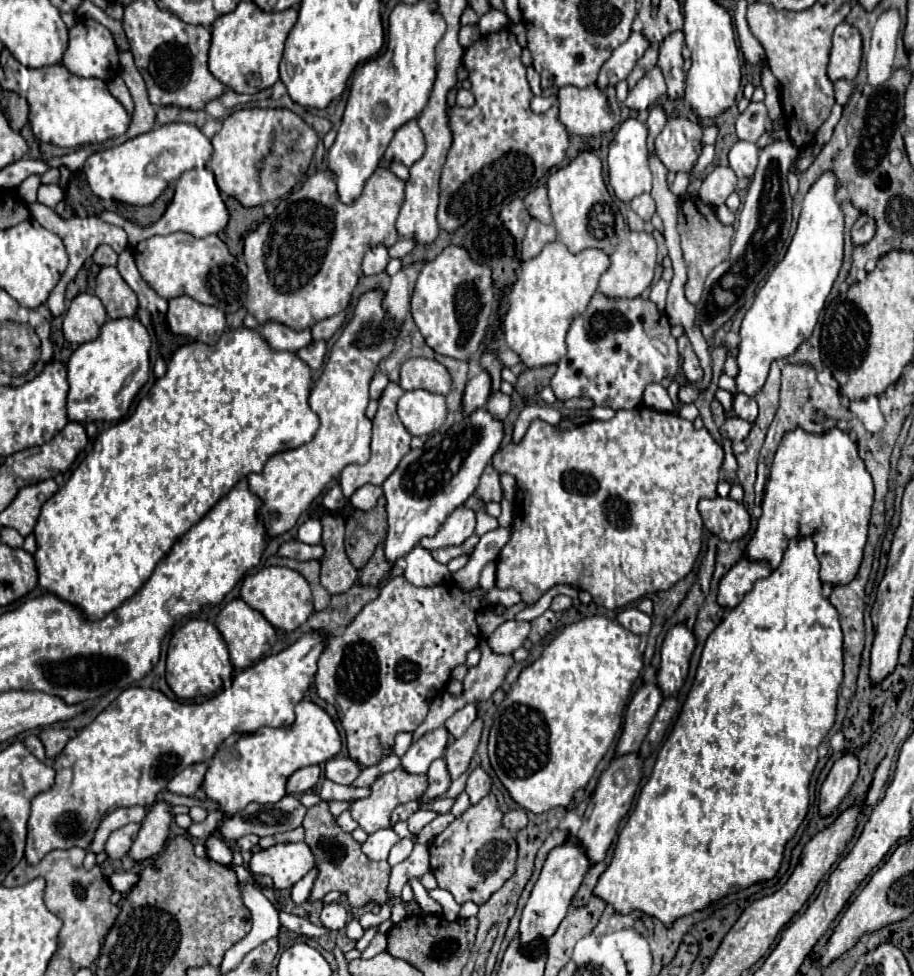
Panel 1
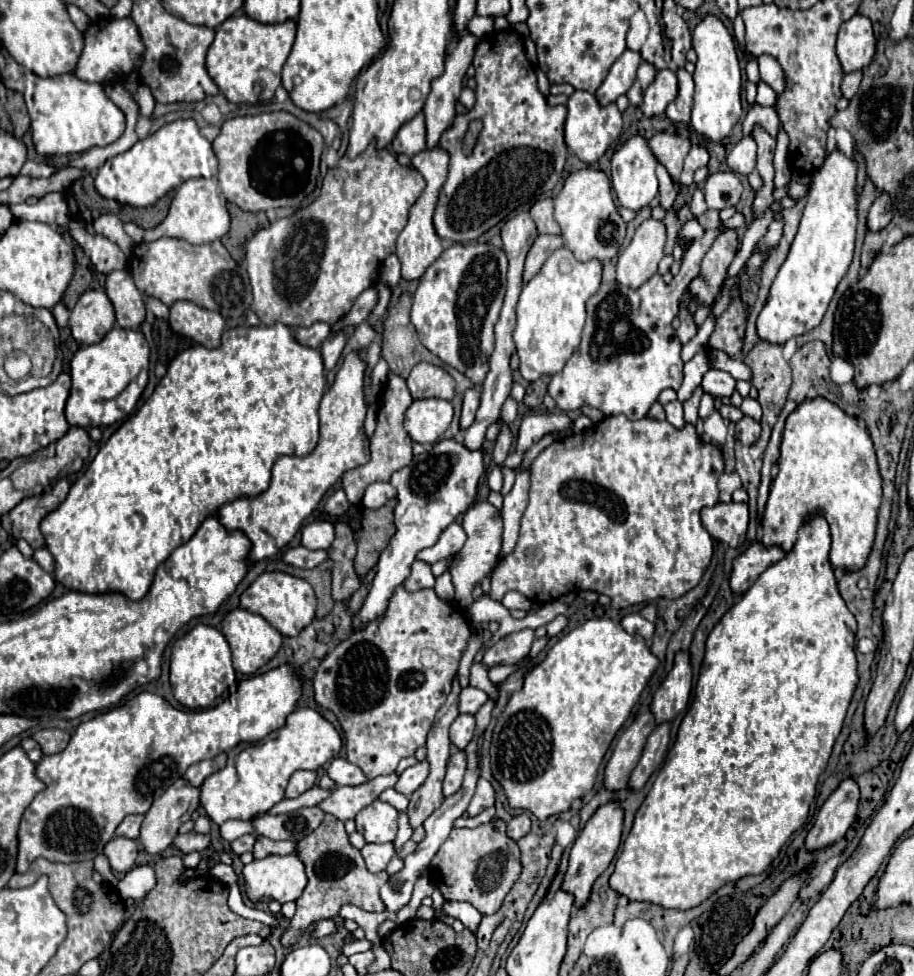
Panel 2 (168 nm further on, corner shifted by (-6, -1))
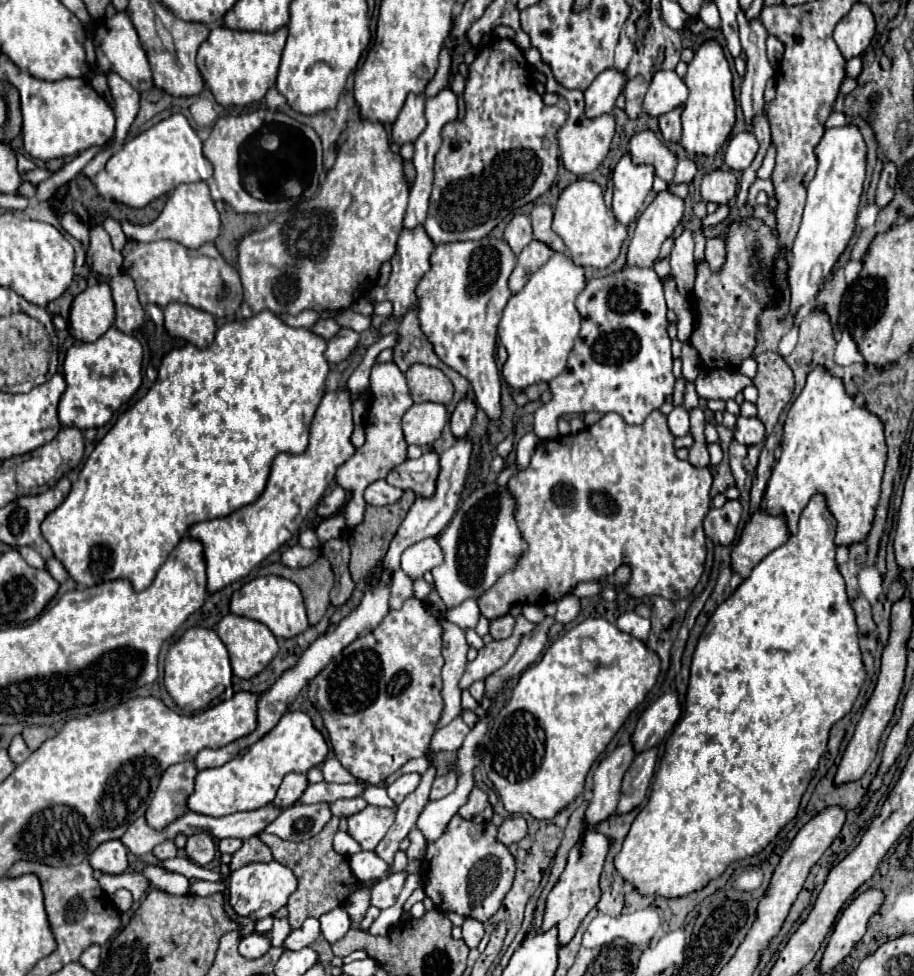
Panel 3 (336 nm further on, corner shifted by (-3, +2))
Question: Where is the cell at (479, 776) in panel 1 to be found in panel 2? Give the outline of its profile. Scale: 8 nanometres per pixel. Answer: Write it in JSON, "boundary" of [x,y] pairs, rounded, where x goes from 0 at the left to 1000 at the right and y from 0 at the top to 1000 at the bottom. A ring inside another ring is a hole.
{"boundary":[[[524,796],[522,808],[520,808],[520,815],[518,815],[515,823],[513,823],[511,833],[513,833],[515,837],[520,837],[520,835],[524,835],[528,829],[537,827],[539,823],[542,823],[542,810],[539,810],[539,804],[537,804],[533,798]]]}

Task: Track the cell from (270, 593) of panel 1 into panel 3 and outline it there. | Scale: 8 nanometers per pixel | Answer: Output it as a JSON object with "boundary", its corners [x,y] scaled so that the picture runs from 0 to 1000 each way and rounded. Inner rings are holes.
{"boundary":[[[287,590],[269,596],[263,605],[258,605],[252,613],[252,627],[258,631],[267,631],[280,637],[287,637],[293,641],[293,645],[309,656],[322,654],[330,650],[339,639],[335,633],[335,623],[333,623],[333,613],[328,602],[313,592],[306,590]]]}

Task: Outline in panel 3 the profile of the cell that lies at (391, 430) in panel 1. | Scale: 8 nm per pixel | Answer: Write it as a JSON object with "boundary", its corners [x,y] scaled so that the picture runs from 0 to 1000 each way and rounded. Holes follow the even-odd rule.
{"boundary":[[[425,371],[425,373],[411,373],[407,377],[407,383],[405,383],[405,418],[400,422],[400,430],[398,430],[398,443],[400,443],[400,453],[396,459],[389,459],[389,463],[370,480],[368,484],[368,494],[379,502],[383,504],[383,512],[381,516],[376,518],[376,523],[365,529],[365,531],[357,531],[352,533],[352,537],[346,541],[346,547],[348,547],[348,553],[350,553],[350,559],[363,551],[372,551],[376,549],[374,545],[379,543],[385,543],[387,539],[392,539],[398,531],[398,520],[400,520],[400,514],[398,514],[398,502],[411,494],[411,492],[418,492],[422,490],[422,486],[440,475],[444,471],[444,451],[442,451],[442,445],[440,445],[440,426],[442,422],[451,416],[451,408],[449,408],[449,402],[446,402],[446,393],[444,393],[444,387],[442,383],[433,377],[431,371]]]}

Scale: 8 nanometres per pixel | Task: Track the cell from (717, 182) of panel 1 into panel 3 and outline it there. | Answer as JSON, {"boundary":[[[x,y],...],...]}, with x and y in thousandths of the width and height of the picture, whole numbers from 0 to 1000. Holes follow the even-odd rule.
{"boundary":[[[781,174],[772,178],[766,193],[768,205],[783,209],[796,209],[805,201],[805,197],[807,197],[807,184],[799,174]]]}

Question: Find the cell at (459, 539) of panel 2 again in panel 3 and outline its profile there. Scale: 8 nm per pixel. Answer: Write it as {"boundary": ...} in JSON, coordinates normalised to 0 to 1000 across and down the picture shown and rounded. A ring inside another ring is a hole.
{"boundary":[[[466,551],[444,561],[440,568],[440,584],[451,590],[451,594],[470,586],[486,574],[484,564],[479,559],[479,551]]]}

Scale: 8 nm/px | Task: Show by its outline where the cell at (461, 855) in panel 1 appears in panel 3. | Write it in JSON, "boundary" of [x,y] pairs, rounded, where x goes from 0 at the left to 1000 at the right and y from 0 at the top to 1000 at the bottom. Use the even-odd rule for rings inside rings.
{"boundary":[[[501,834],[490,842],[486,855],[466,865],[466,881],[460,887],[460,902],[466,918],[481,934],[516,939],[525,945],[536,943],[562,902],[562,877],[543,861],[543,846],[536,842],[512,842]]]}

